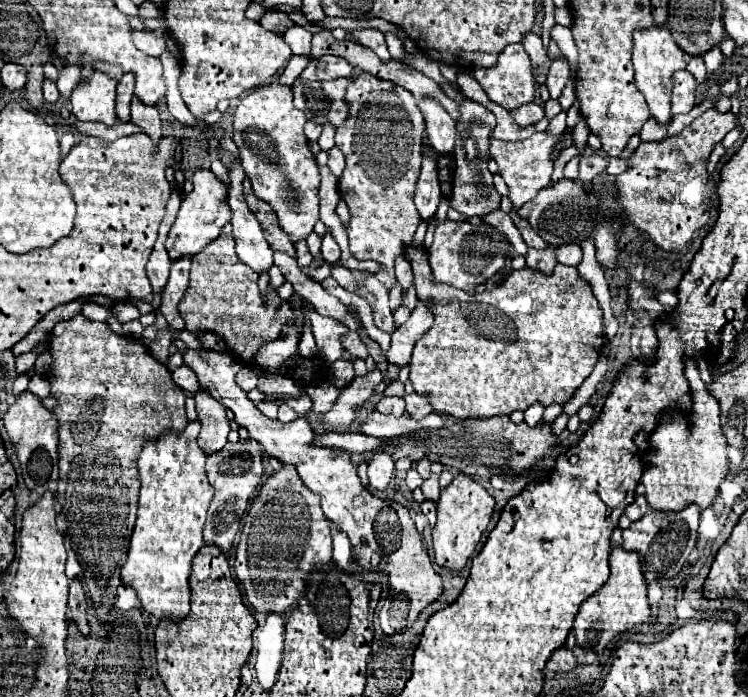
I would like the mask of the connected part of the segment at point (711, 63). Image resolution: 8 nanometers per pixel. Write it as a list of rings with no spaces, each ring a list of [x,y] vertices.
[[[716,46],[714,50],[708,50],[708,52],[704,54],[704,62],[706,62],[706,68],[708,68],[708,76],[714,74],[714,72],[720,68],[722,60],[724,60],[724,54],[722,54],[722,50],[720,50],[718,46]]]

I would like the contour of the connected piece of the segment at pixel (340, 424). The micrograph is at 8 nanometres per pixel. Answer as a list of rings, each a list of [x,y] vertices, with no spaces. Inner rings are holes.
[[[374,366],[374,370],[370,370],[366,376],[356,376],[348,386],[340,388],[334,408],[320,416],[320,424],[324,426],[324,430],[348,430],[356,418],[356,408],[374,394],[380,382],[382,372],[378,370],[378,366]]]

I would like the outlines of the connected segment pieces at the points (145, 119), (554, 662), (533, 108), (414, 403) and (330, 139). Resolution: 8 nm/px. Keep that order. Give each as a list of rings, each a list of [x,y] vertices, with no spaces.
[[[133,98],[130,106],[131,122],[144,129],[146,134],[158,142],[162,137],[162,124],[157,106],[144,105],[139,99]]]
[[[560,646],[558,650],[554,650],[554,654],[550,656],[548,664],[546,664],[546,670],[550,674],[554,672],[568,672],[576,666],[576,656],[566,648],[566,646]]]
[[[530,102],[530,104],[522,104],[516,110],[510,110],[510,116],[514,118],[514,122],[518,126],[530,126],[530,124],[536,124],[538,120],[542,120],[544,110],[542,110],[542,106]]]
[[[414,392],[414,394],[406,394],[404,400],[406,400],[406,412],[416,420],[420,420],[420,418],[428,416],[430,412],[434,412],[434,408],[430,406],[428,396],[422,396],[422,394]]]
[[[330,122],[324,124],[324,130],[322,130],[320,138],[318,138],[318,144],[320,144],[322,150],[330,150],[334,146],[334,126]]]

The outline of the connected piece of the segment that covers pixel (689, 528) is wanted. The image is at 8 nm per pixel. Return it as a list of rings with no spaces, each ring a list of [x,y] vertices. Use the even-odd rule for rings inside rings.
[[[686,506],[686,510],[680,510],[678,514],[654,514],[654,510],[650,510],[644,518],[632,522],[632,526],[622,532],[624,534],[622,548],[642,554],[646,582],[676,576],[684,562],[688,560],[692,548],[696,546],[698,520],[700,520],[698,506]]]

